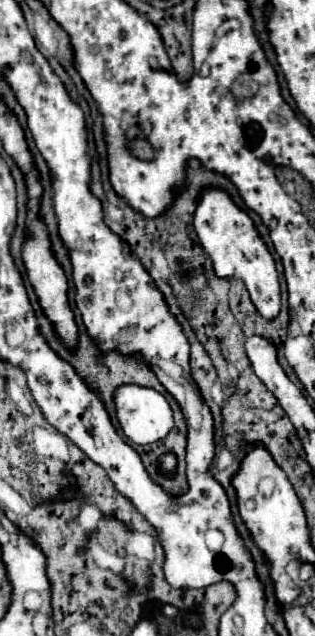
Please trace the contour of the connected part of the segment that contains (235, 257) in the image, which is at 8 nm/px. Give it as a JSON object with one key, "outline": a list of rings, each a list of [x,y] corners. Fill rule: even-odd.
{"outline":[[[209,189],[201,195],[201,201],[197,205],[197,211],[193,215],[193,227],[197,231],[197,237],[203,245],[203,249],[210,256],[213,268],[216,275],[220,278],[234,277],[243,279],[245,285],[247,285],[247,291],[251,295],[251,301],[253,305],[257,307],[257,311],[263,315],[263,317],[269,317],[273,319],[277,313],[279,313],[279,303],[281,303],[281,295],[279,295],[279,277],[277,277],[277,269],[275,269],[275,259],[271,257],[267,245],[263,243],[263,239],[259,237],[251,217],[247,213],[243,213],[233,201],[231,197],[221,191],[221,189]]]}

